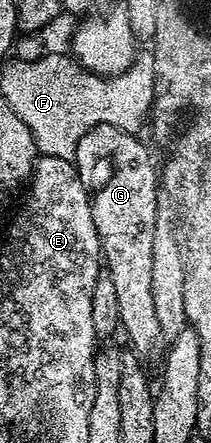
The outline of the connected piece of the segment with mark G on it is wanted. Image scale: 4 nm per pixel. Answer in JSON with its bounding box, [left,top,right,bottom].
[75,126,163,356]

